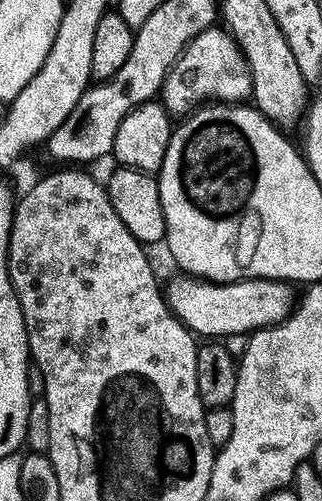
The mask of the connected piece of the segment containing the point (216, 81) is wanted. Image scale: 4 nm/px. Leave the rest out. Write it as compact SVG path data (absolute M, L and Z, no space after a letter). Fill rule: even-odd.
M215 24L187 45L165 76L161 91L161 105L172 116L186 116L204 104L243 104L250 98L251 69L247 57L233 35Z

